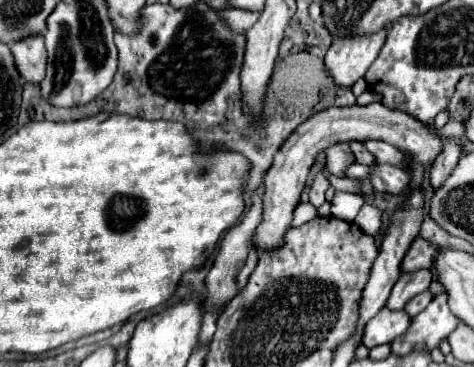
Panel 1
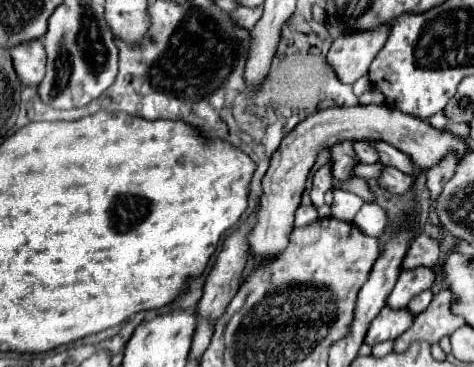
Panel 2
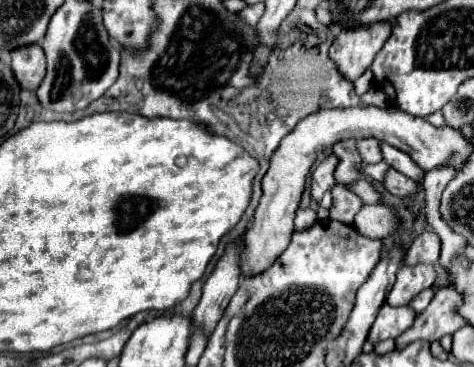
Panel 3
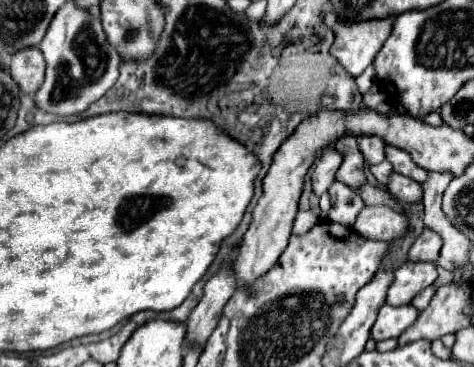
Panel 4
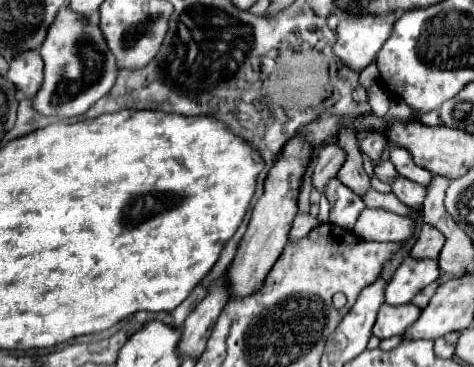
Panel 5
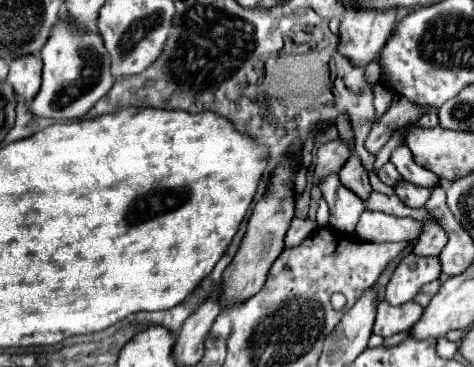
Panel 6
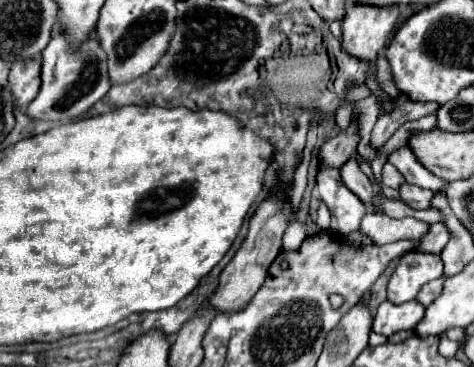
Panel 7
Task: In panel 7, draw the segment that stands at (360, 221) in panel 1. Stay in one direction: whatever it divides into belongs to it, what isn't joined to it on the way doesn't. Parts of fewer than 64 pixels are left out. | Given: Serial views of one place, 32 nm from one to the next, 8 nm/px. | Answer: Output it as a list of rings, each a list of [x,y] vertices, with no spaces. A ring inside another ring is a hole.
[[[366,212],[358,230],[370,236],[374,244],[386,244],[386,242],[398,242],[398,240],[420,240],[428,230],[426,226],[428,226],[426,222],[420,222],[416,218],[396,220],[386,214]]]

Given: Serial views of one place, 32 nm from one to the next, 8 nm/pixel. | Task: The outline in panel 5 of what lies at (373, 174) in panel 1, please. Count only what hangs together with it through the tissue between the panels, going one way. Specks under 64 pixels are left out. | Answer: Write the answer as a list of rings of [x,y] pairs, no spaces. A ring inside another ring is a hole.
[[[396,176],[390,184],[392,188],[392,194],[398,196],[400,202],[404,202],[406,206],[420,206],[424,202],[424,196],[426,196],[426,190],[424,186],[408,180],[408,178],[402,178],[402,176]]]

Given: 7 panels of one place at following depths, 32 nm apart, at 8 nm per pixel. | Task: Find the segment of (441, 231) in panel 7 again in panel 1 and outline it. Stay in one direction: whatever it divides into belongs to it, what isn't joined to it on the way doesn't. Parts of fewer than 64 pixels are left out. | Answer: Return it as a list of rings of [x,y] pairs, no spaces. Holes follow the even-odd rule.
[[[418,236],[412,244],[410,244],[410,250],[408,250],[408,254],[404,256],[404,260],[402,260],[402,272],[416,272],[416,270],[420,270],[420,268],[432,268],[432,264],[434,264],[434,254],[436,252],[436,246],[432,246],[432,244],[428,244],[422,236]]]

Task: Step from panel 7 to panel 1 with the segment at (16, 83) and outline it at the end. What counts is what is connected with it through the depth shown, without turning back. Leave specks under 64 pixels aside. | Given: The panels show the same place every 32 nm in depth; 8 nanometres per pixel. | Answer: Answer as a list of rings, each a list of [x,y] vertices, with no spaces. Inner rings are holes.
[[[26,36],[24,40],[18,40],[12,44],[12,54],[18,66],[20,76],[26,82],[42,82],[46,74],[46,48],[44,48],[44,36]]]

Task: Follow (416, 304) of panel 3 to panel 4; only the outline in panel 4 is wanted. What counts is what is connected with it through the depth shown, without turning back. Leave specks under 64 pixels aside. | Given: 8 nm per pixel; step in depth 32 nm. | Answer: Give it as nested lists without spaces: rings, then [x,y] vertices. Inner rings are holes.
[[[428,286],[428,288],[424,288],[410,304],[414,306],[414,308],[418,308],[418,312],[422,312],[428,304],[430,304],[430,300],[432,300],[432,296],[434,296],[434,292],[436,292],[436,286]]]

